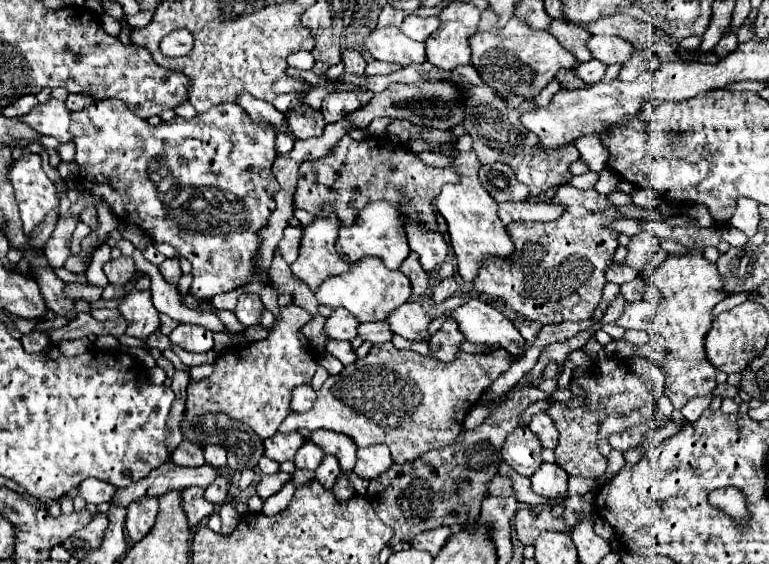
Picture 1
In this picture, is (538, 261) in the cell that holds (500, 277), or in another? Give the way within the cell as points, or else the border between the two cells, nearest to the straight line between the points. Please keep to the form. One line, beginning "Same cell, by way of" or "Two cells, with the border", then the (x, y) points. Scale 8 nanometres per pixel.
Same cell, by way of (507, 279)

